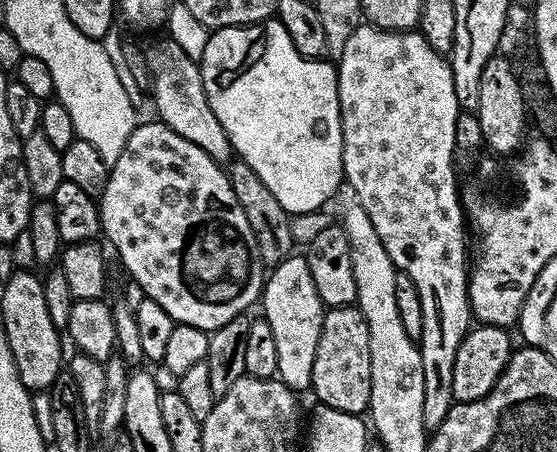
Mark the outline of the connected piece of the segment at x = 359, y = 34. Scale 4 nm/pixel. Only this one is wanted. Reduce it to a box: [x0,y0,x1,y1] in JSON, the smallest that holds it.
[338,23,474,431]

